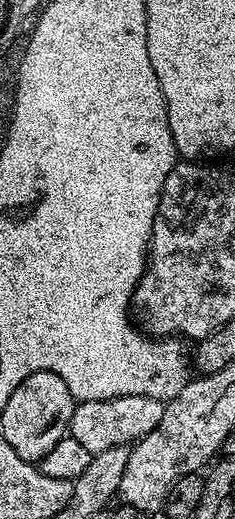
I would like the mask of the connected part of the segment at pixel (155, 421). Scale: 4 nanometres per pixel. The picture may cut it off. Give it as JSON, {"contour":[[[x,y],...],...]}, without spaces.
{"contour":[[[144,395],[79,401],[75,404],[68,433],[76,439],[76,443],[88,447],[88,451],[93,454],[108,451],[108,447],[133,446],[141,437],[151,433],[160,423],[160,419],[164,419],[165,410],[163,402],[148,399]]]}

